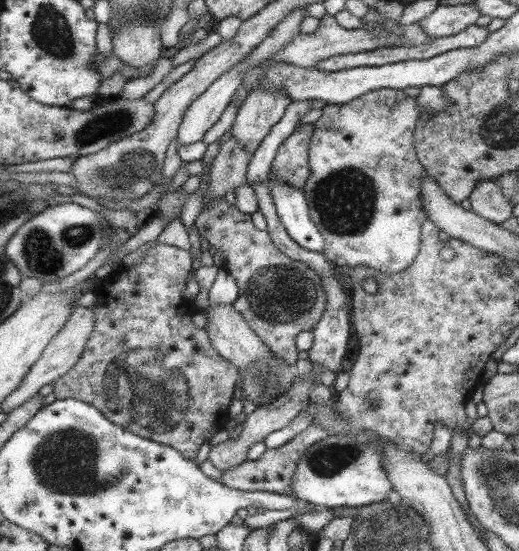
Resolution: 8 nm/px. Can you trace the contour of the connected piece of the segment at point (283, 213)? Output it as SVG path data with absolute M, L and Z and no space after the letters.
M273 180L271 194L275 198L276 212L288 234L305 249L322 253L324 236L312 222L307 196L303 190L294 188L283 180Z

